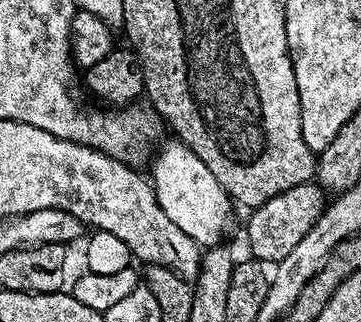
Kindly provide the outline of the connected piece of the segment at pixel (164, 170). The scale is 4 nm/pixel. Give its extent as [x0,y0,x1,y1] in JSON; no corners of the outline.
[153,141,230,248]

